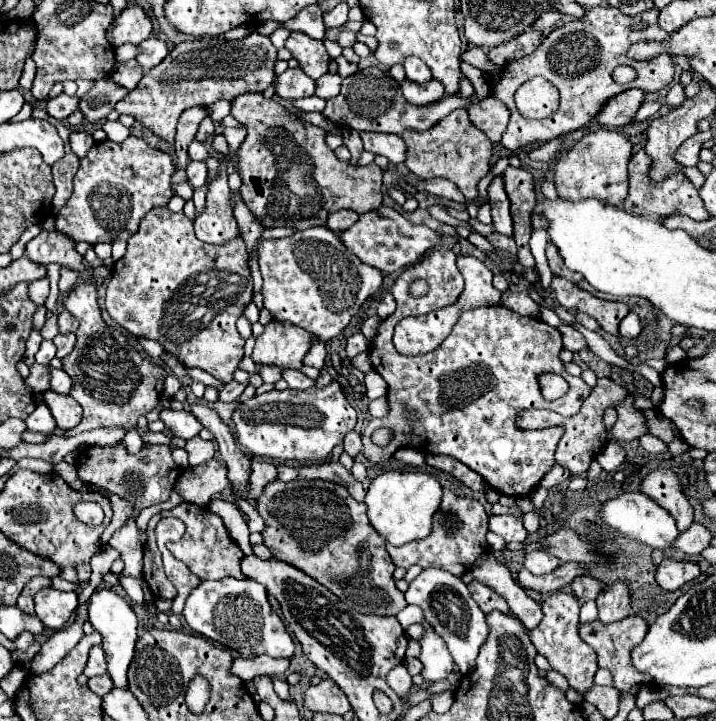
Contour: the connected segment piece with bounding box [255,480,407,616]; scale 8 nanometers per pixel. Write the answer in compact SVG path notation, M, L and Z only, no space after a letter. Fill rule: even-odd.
M275 480L265 488L265 492L257 498L259 514L263 516L267 528L263 530L265 546L277 560L283 560L301 572L313 576L317 582L327 586L337 598L341 598L349 608L361 614L373 616L395 616L401 608L407 606L403 592L397 590L393 580L393 562L385 550L385 540L373 532L373 526L367 520L367 506L349 496L341 484L323 482L323 480L295 480L281 482Z

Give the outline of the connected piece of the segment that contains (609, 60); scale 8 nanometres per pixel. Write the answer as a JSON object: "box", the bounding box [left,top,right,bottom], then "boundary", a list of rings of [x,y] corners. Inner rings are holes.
{"box":[493,6,673,150],"boundary":[[[601,6],[601,8],[591,8],[583,20],[573,20],[563,24],[561,28],[555,28],[549,36],[543,38],[541,46],[529,54],[523,56],[519,60],[513,60],[505,66],[503,78],[501,82],[495,84],[493,88],[493,96],[497,100],[501,100],[509,112],[511,112],[511,120],[509,126],[503,134],[501,144],[507,150],[519,150],[521,146],[525,146],[527,142],[535,142],[535,140],[553,140],[561,134],[569,134],[573,130],[579,130],[583,126],[589,124],[589,120],[593,120],[593,116],[597,116],[597,112],[601,110],[601,104],[605,104],[605,100],[609,100],[611,96],[629,90],[629,88],[641,88],[645,92],[657,92],[665,86],[671,84],[673,80],[673,60],[665,54],[665,56],[657,56],[649,62],[635,62],[627,56],[627,50],[633,42],[639,40],[665,40],[669,34],[657,24],[657,16],[659,10],[655,8],[653,12],[645,12],[641,16],[637,16],[633,20],[633,16],[625,16],[621,12],[617,12],[617,8],[611,6]],[[635,24],[645,24],[643,30],[633,30]],[[617,66],[631,66],[637,72],[637,78],[629,84],[617,84],[613,80],[613,70]],[[535,76],[543,76],[545,80],[549,80],[561,94],[561,106],[555,114],[543,118],[543,120],[529,120],[523,118],[513,102],[513,96],[517,92],[517,88],[535,78]]]}

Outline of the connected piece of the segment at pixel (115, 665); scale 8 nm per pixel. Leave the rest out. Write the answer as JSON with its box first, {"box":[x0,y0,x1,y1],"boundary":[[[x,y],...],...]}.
{"box":[89,588,137,690],"boundary":[[[97,588],[93,592],[91,604],[89,604],[89,622],[103,636],[103,650],[105,650],[105,656],[107,656],[109,676],[111,676],[115,688],[127,690],[127,670],[129,670],[129,664],[133,660],[135,642],[137,642],[137,618],[135,618],[135,612],[131,610],[129,602],[125,602],[115,590]]]}

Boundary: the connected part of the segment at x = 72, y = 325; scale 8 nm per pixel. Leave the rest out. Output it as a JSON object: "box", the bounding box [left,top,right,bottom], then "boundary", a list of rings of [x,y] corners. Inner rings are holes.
{"box":[57,310,79,334],"boundary":[[[61,310],[61,312],[57,314],[57,322],[59,322],[59,330],[61,330],[63,334],[77,332],[77,328],[79,328],[79,322],[77,322],[75,316],[73,316],[71,312],[67,312],[67,310]]]}

